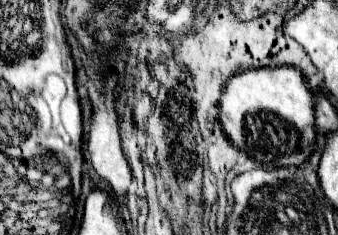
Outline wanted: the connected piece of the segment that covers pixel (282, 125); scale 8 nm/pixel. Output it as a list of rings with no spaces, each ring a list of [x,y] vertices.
[[[254,68],[234,74],[222,92],[218,102],[220,124],[234,148],[246,152],[258,164],[274,166],[298,166],[312,154],[312,142],[316,140],[314,126],[314,96],[306,88],[306,82],[298,68]]]

